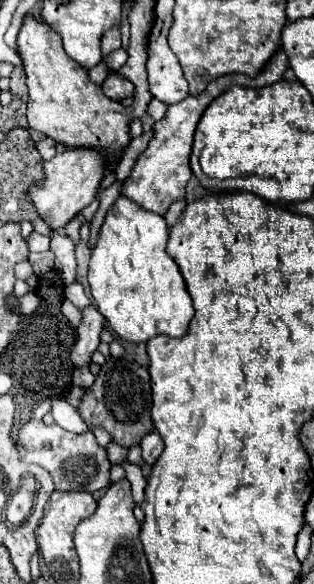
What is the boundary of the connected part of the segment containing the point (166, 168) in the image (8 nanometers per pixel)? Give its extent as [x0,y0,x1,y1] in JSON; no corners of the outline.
[121,50,289,216]

